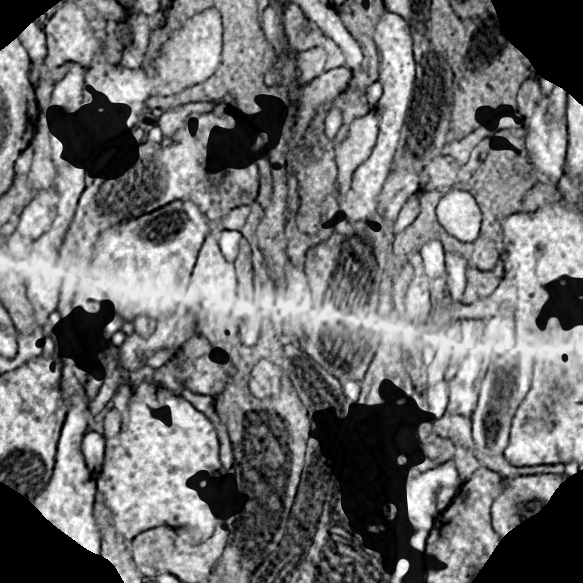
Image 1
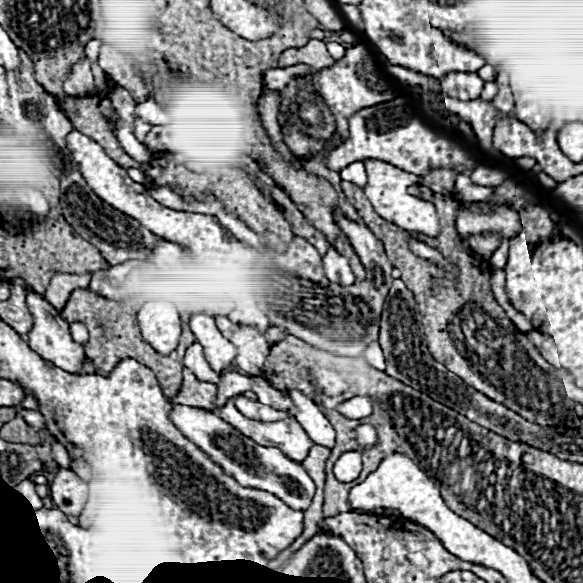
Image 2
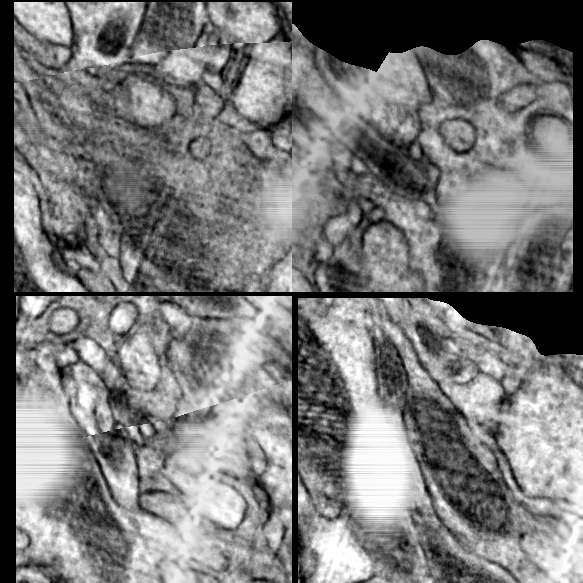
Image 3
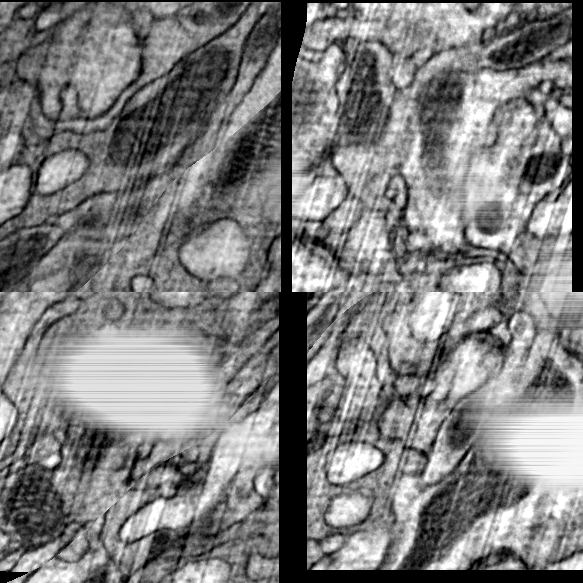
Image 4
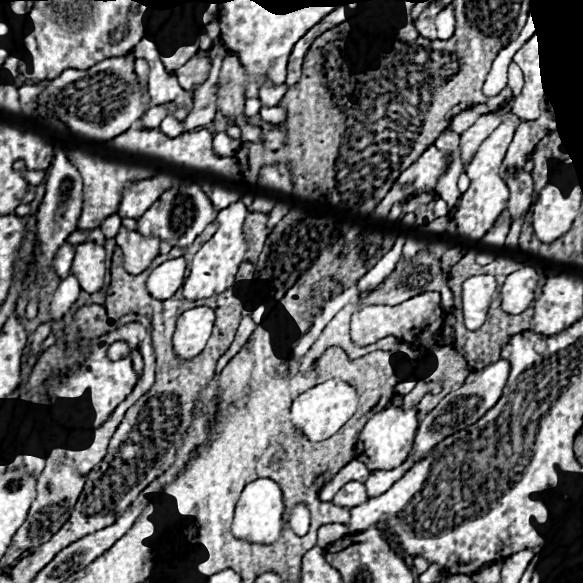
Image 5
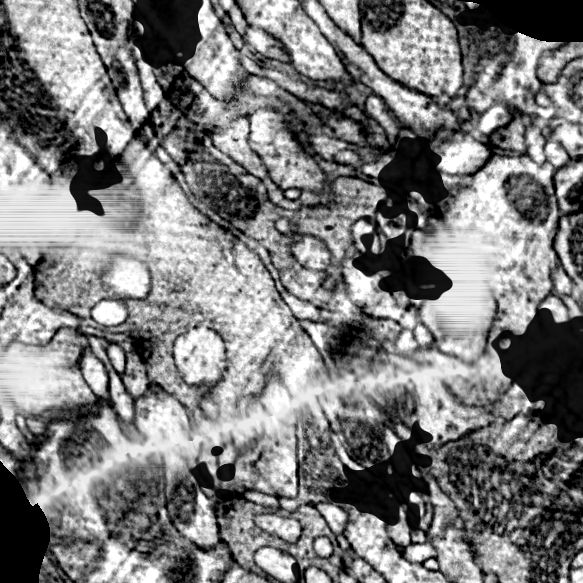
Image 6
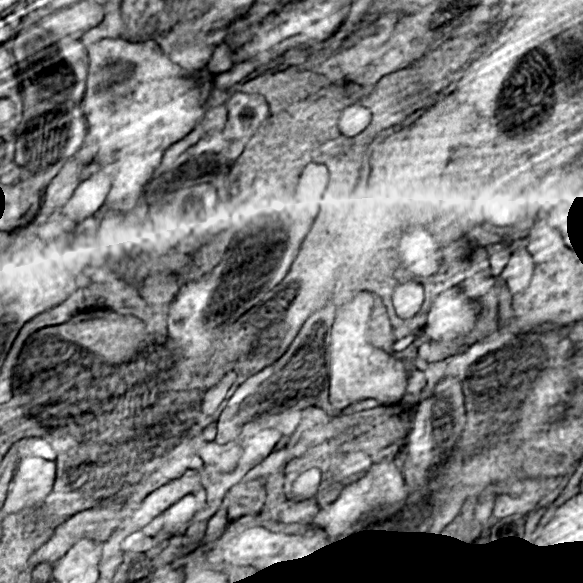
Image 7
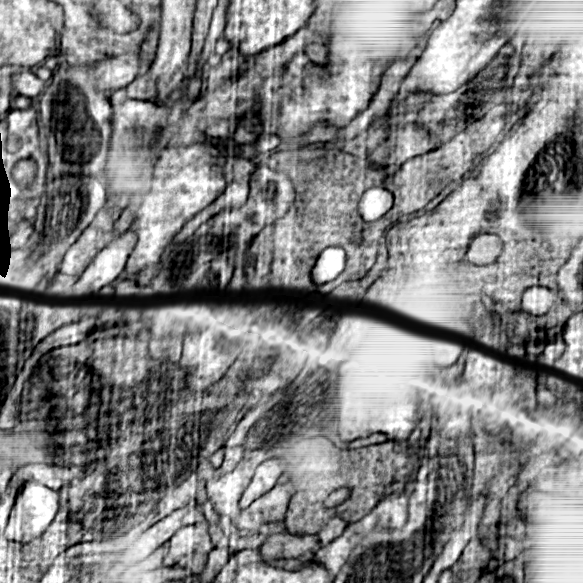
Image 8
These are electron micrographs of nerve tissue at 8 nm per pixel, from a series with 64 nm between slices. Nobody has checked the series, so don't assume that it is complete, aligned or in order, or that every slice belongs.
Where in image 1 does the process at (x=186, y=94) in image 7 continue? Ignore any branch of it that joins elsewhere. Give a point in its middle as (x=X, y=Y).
(x=145, y=177)

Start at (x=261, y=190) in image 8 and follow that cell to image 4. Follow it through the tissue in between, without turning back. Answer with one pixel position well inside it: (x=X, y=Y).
(x=564, y=120)

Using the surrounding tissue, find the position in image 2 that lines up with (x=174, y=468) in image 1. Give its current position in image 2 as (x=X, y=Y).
(x=574, y=317)

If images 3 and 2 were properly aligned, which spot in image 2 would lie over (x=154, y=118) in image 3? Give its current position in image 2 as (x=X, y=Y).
(x=294, y=106)

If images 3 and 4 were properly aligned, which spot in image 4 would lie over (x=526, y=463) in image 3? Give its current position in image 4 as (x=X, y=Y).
(x=104, y=89)

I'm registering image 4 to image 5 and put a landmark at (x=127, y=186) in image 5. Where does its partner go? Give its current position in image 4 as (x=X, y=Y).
(x=506, y=115)

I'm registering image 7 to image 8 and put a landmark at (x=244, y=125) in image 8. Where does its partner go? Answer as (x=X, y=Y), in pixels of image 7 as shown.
(x=217, y=55)

